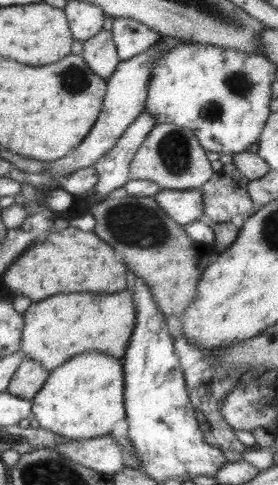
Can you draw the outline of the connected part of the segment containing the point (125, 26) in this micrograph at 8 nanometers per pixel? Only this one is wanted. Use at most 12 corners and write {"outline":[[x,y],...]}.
{"outline":[[114,18],[111,33],[121,61],[160,40],[152,28]]}

